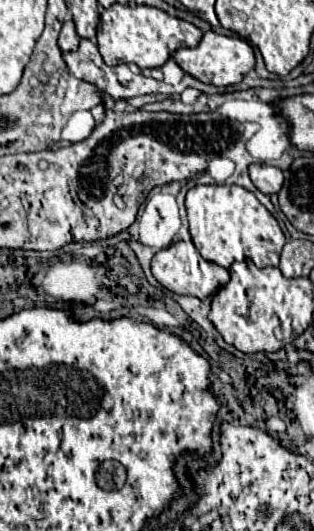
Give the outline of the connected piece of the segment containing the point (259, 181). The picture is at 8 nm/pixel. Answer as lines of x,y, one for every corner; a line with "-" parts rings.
252,163
250,165
250,179
252,183
266,195
278,193
284,183
284,175
278,167
264,165
264,163

